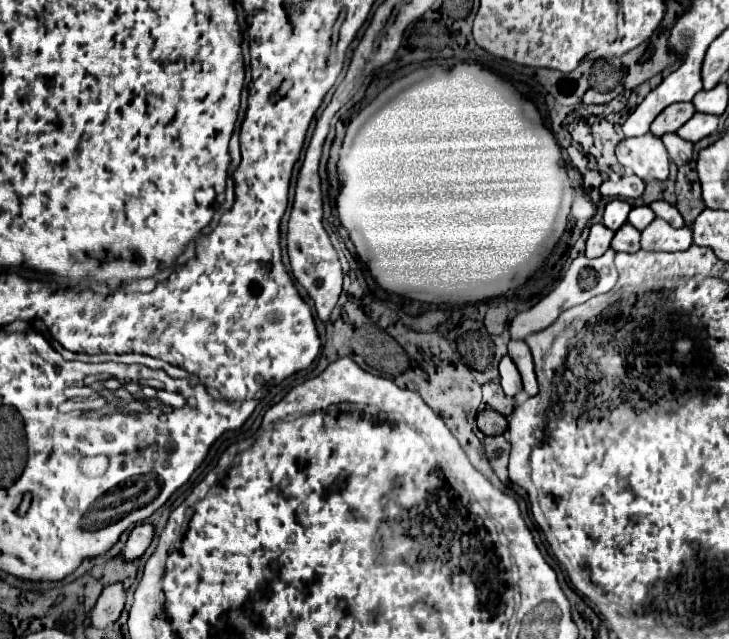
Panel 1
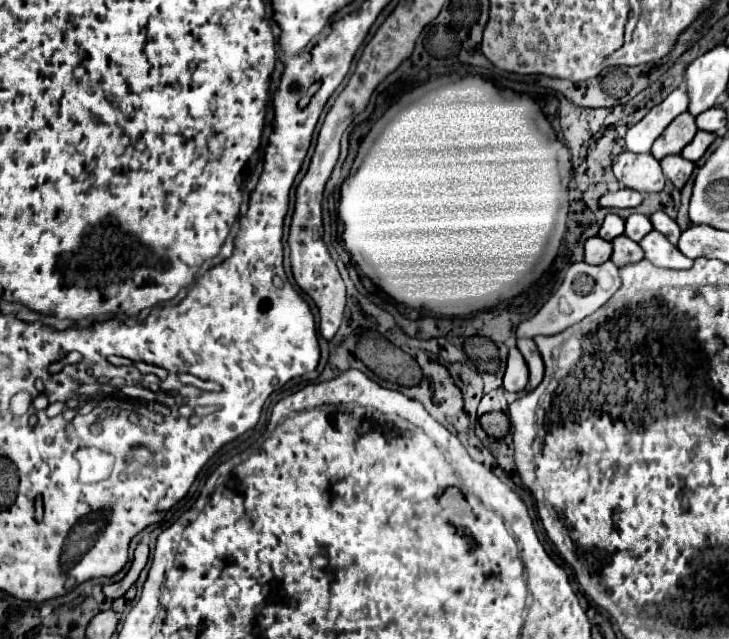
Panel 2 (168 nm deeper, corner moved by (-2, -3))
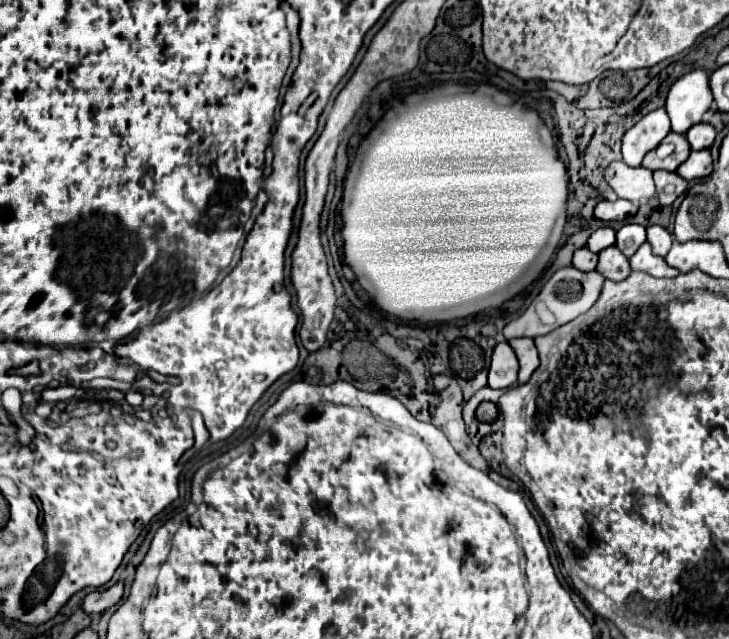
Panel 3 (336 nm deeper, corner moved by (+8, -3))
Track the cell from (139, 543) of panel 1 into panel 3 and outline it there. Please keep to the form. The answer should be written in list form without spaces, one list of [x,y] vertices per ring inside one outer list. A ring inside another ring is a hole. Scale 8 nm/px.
[[[120,579],[114,587],[110,587],[106,591],[92,591],[92,593],[88,593],[86,599],[84,599],[84,611],[88,615],[106,611],[108,607],[112,607],[112,605],[116,605],[120,601],[122,591],[124,591],[124,579]]]

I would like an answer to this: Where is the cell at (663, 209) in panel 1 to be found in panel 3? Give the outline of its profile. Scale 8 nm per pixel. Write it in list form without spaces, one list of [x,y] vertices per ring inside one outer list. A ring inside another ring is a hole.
[[[660,225],[646,227],[646,233],[648,233],[648,243],[652,245],[652,253],[664,257],[672,245],[672,235]]]

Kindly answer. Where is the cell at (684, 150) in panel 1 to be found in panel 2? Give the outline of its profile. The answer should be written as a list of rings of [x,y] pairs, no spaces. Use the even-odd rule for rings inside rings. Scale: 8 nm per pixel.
[[[668,155],[660,161],[660,165],[662,165],[666,179],[672,181],[676,189],[682,189],[694,171],[694,163],[682,159],[682,155]]]

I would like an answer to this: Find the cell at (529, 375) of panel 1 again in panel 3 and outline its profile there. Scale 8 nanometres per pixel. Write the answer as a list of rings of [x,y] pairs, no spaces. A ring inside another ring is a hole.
[[[512,339],[508,341],[510,347],[514,349],[518,361],[520,361],[520,375],[518,375],[518,383],[526,383],[532,373],[538,369],[538,351],[532,339]]]

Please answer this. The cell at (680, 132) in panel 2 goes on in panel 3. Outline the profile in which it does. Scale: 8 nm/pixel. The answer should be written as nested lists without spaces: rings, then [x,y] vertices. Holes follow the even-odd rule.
[[[670,131],[664,141],[648,151],[644,155],[644,161],[642,165],[650,171],[656,171],[656,169],[666,169],[666,171],[676,171],[676,167],[686,161],[690,153],[690,145],[688,145],[688,139],[682,135],[682,133],[674,133]]]

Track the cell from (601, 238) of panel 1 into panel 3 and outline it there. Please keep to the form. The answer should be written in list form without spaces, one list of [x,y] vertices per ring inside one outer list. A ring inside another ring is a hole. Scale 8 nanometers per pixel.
[[[580,247],[574,251],[574,257],[572,257],[572,265],[580,271],[592,271],[596,269],[598,265],[598,255],[592,253],[588,247]]]

